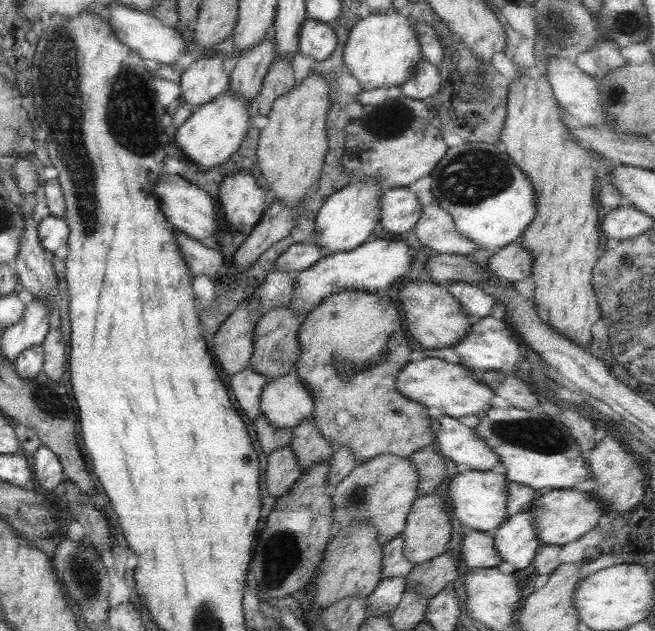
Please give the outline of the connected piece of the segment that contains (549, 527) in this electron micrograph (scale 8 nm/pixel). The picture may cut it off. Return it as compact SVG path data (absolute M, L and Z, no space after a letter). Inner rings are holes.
M570 488L545 490L537 499L531 500L528 512L531 514L539 543L546 545L563 545L577 540L579 536L597 528L598 519L604 514L599 501L590 493Z

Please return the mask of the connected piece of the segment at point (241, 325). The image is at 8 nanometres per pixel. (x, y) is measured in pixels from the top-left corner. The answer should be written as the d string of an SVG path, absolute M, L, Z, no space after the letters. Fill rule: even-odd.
M269 272L253 294L243 300L239 306L229 314L226 320L217 328L213 336L213 356L217 356L215 362L223 369L227 377L240 372L248 367L251 352L253 352L253 328L255 321L268 310L288 307L292 300L296 275L287 272Z

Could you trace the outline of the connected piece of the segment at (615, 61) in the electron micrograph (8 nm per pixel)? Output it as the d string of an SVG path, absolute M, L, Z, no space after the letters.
M597 41L591 49L577 55L573 63L579 70L586 72L596 81L601 80L607 72L625 64L619 49L611 41Z

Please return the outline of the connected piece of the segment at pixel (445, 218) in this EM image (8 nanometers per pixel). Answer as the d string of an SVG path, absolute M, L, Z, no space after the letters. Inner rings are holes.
M428 175L407 187L411 191L415 191L419 205L421 205L421 216L417 218L417 222L415 222L415 226L410 230L408 236L413 236L419 240L419 244L427 246L436 254L464 256L478 250L471 240L464 238L455 229L451 215L439 206L435 196L431 193Z

